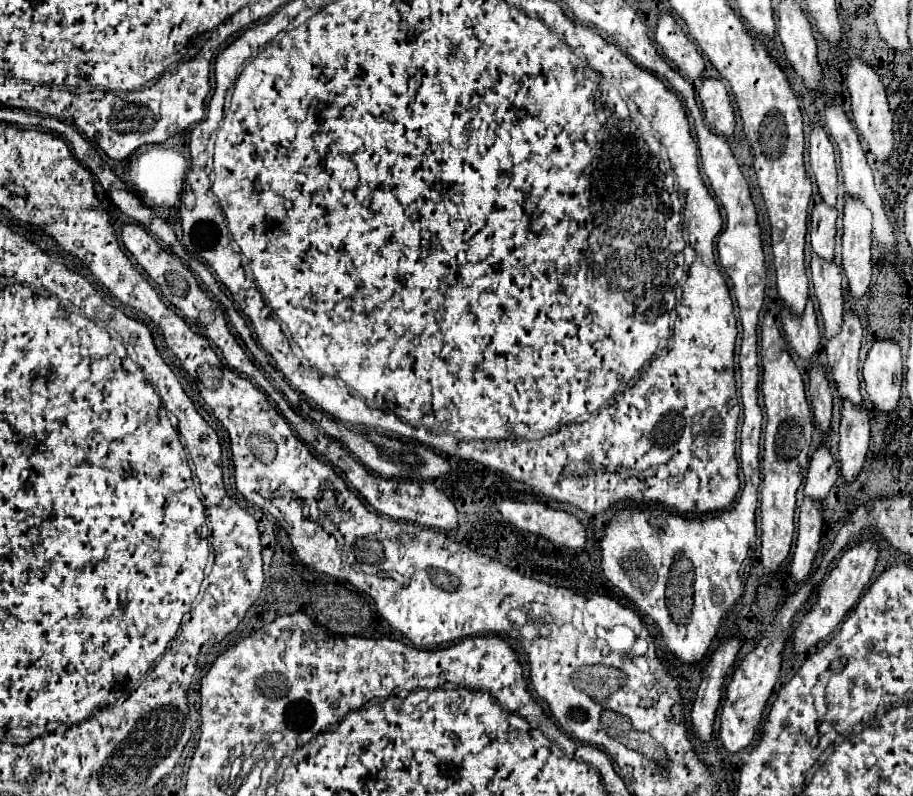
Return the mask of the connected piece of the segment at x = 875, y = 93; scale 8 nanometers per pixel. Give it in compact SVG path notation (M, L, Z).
M850 57L846 85L848 85L850 97L852 97L852 119L854 119L856 129L866 139L868 151L878 161L886 161L890 157L890 153L894 151L894 135L892 135L892 113L888 107L888 99L886 99L886 91L880 81L880 75L862 57Z

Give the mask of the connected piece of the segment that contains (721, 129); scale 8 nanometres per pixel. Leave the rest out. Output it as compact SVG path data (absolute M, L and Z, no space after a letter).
M706 77L698 89L698 97L704 107L704 117L708 125L722 137L734 133L734 109L726 85L720 79Z

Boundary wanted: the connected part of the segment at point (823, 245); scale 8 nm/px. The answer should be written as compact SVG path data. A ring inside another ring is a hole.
M824 201L816 203L812 209L812 231L810 231L812 249L830 261L834 257L836 247L836 209L824 205Z

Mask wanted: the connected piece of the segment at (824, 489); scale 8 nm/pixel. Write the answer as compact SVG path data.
M818 445L806 471L804 493L810 495L812 499L824 501L836 477L838 477L838 461L832 455L832 449L828 445Z

